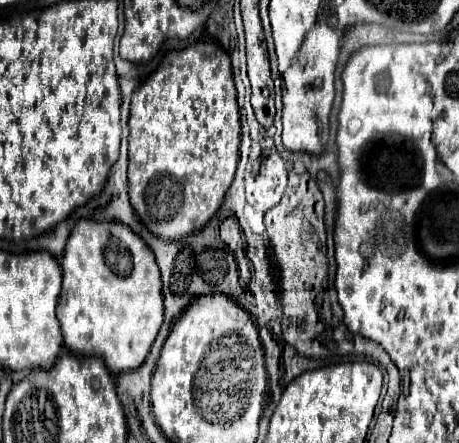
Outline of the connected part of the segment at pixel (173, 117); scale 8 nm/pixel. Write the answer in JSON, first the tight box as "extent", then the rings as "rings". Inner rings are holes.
{"extent":[129,42,241,242],"rings":[[[197,42],[169,52],[161,66],[133,92],[129,130],[129,200],[139,220],[149,232],[171,242],[199,232],[223,204],[239,162],[241,122],[227,52],[213,42]]]}

